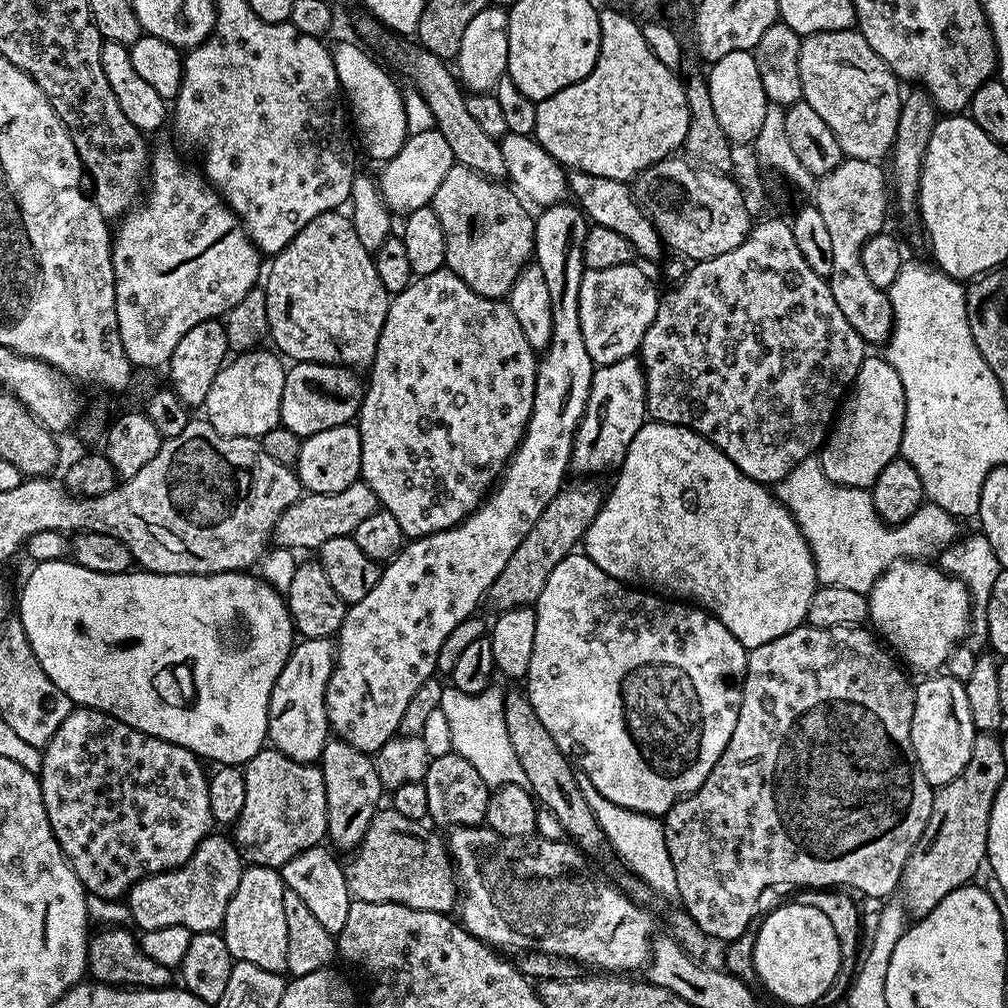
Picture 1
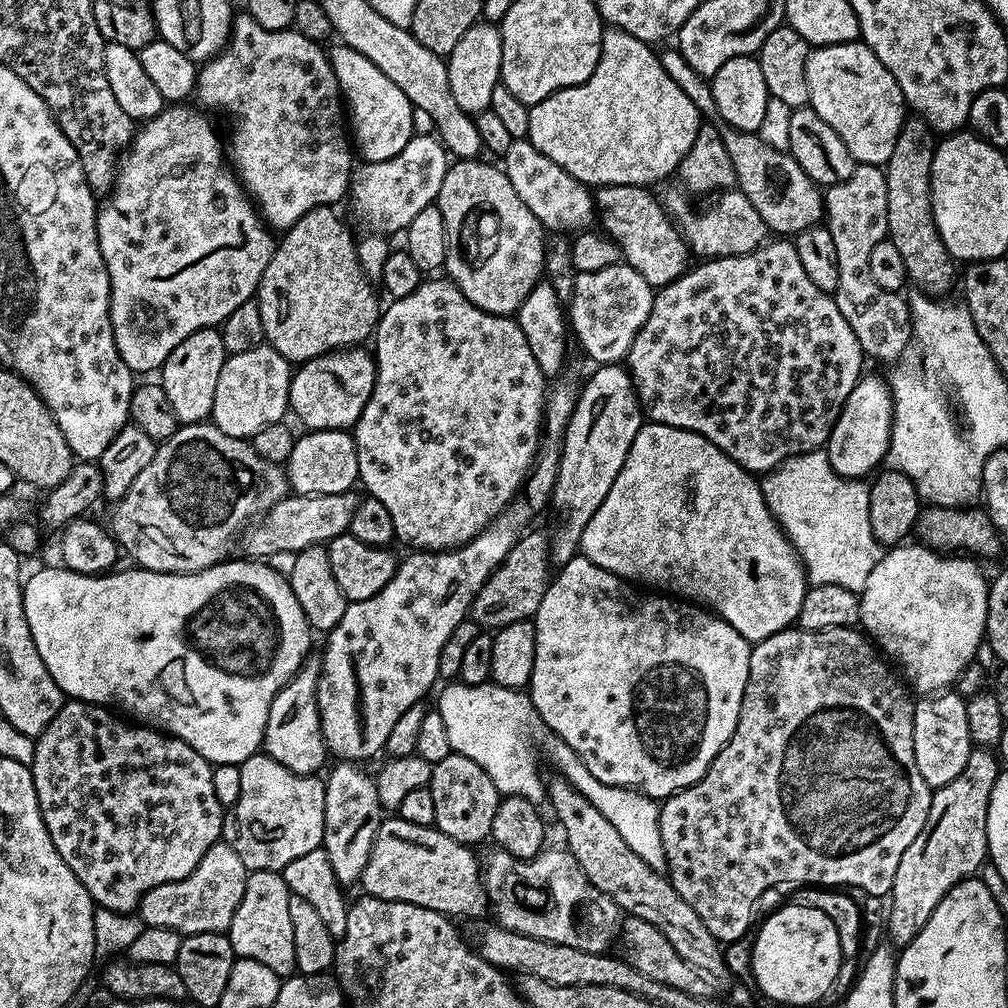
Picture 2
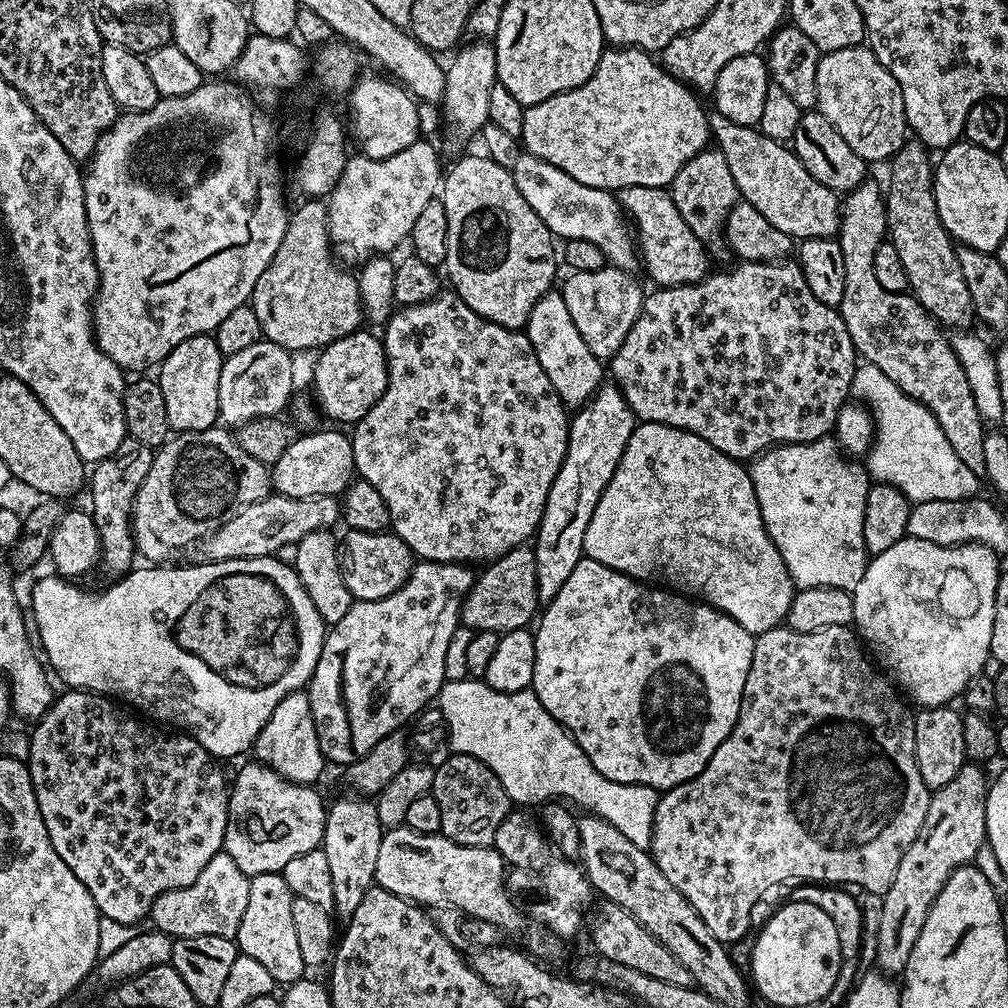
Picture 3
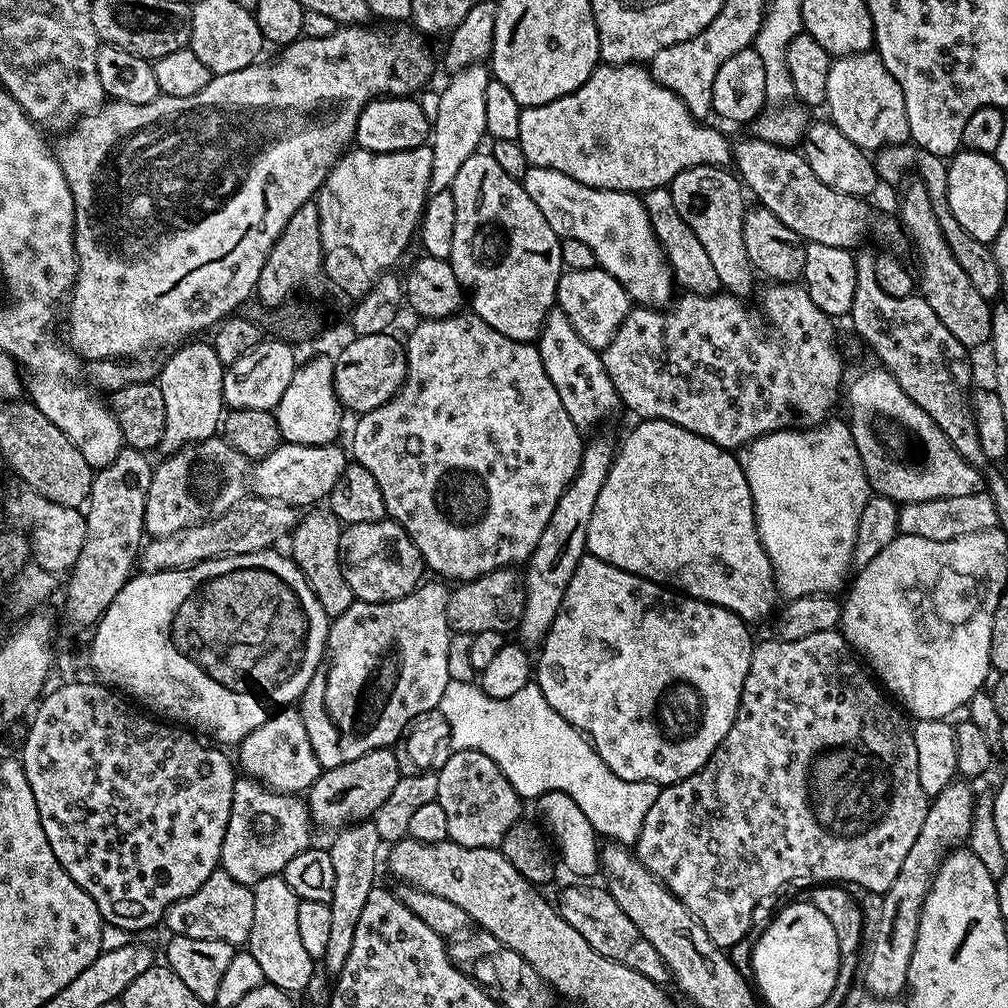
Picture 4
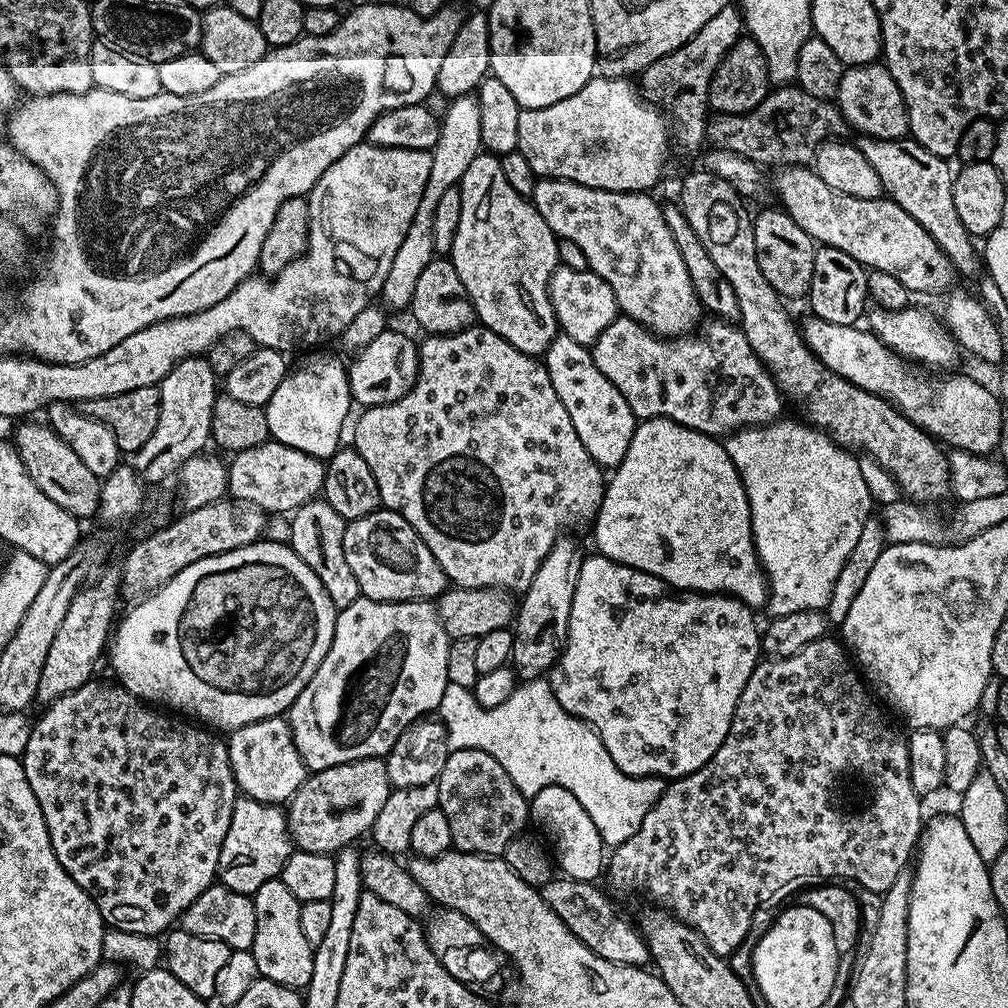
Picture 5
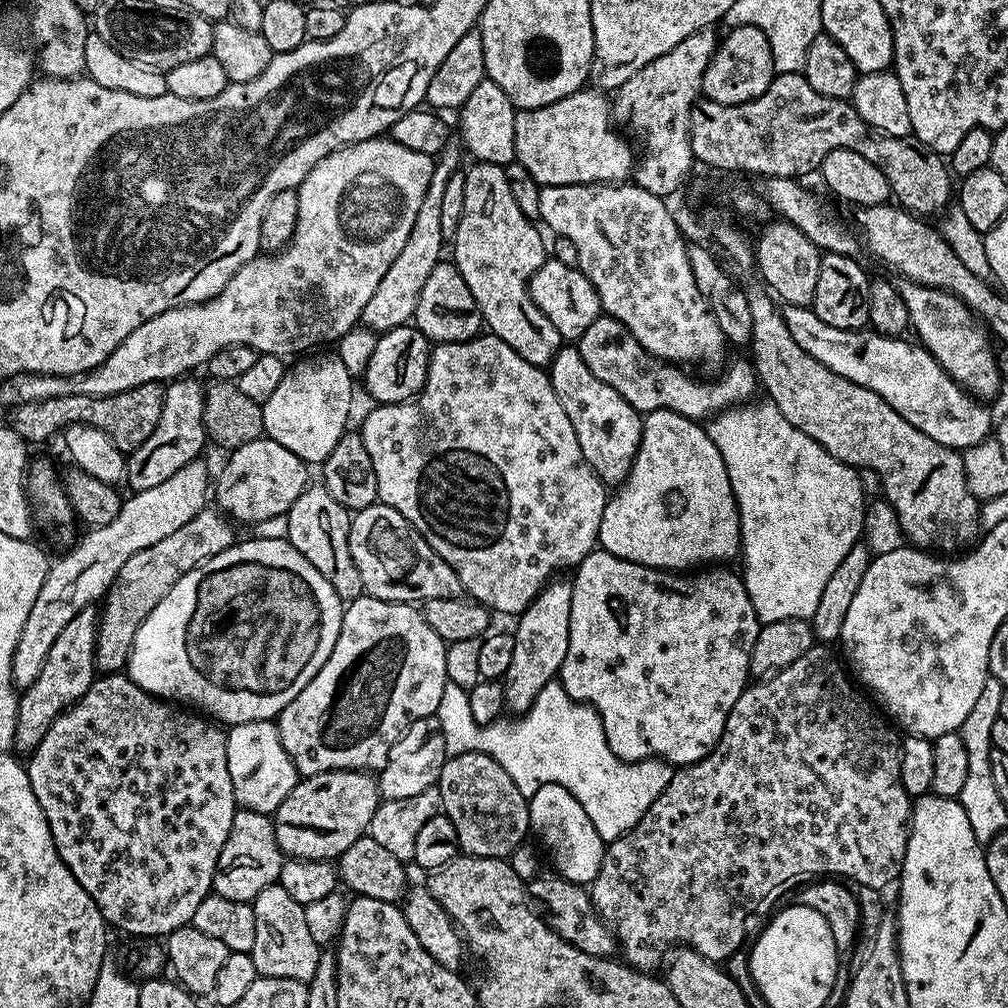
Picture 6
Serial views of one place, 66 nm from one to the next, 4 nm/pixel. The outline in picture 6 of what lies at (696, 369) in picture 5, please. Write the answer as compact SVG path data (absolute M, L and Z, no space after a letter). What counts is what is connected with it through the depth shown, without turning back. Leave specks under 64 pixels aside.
M602 314L597 320L589 320L586 330L575 341L574 347L580 351L582 362L594 374L602 378L606 386L614 386L630 406L641 414L658 410L670 410L697 422L707 421L724 411L751 401L758 392L756 369L747 359L736 360L724 372L724 380L695 380L683 367L675 363L665 363L650 354L634 338L634 335L612 316Z

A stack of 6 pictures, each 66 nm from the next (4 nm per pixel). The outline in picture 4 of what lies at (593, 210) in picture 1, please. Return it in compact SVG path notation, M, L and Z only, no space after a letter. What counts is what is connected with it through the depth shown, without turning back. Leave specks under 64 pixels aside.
M667 187L651 188L643 193L642 201L646 214L649 215L650 226L661 246L663 257L672 272L672 279L677 285L684 287L685 293L694 296L715 296L721 291L720 279L714 270L714 265L706 254L702 242L694 235L694 230L682 222L678 209L674 206L674 198Z

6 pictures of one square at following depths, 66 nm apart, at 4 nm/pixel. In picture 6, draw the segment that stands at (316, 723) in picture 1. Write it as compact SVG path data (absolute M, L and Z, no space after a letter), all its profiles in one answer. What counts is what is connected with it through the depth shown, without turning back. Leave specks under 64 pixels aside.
M268 720L235 724L229 727L226 738L227 765L237 805L247 811L273 815L300 779L280 742L279 725Z

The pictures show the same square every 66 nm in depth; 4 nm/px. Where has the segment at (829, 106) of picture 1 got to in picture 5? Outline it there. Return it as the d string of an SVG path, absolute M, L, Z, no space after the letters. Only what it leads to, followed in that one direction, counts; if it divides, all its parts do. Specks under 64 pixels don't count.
M875 63L847 67L839 82L836 104L845 121L861 135L879 140L903 139L910 130L908 110L897 83L885 65Z

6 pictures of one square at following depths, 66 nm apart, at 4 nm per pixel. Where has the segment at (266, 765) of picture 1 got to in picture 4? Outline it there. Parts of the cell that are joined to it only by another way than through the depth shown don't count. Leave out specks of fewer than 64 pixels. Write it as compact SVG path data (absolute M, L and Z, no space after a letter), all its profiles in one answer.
M237 779L234 786L234 798L230 806L230 822L226 826L226 838L222 838L220 868L230 874L234 882L255 886L262 878L283 873L286 862L290 862L294 854L309 847L308 835L311 832L314 832L314 828L310 823L308 805L299 795L275 792L256 779Z

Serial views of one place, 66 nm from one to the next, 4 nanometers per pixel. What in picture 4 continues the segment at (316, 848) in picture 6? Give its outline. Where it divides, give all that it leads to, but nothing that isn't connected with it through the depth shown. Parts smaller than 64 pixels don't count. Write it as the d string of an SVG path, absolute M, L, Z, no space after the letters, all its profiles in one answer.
M391 747L370 750L370 754L362 754L362 758L354 758L354 762L323 769L306 792L311 823L317 829L339 830L349 824L367 821L382 802L390 798L394 786L398 786L400 781L400 760L392 751Z

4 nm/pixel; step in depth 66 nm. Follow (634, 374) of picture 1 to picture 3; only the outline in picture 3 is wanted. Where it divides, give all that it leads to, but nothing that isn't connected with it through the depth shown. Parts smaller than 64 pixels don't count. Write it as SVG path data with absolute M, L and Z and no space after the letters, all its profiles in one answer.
M612 382L601 384L588 403L575 409L568 425L566 458L554 478L554 486L550 486L540 527L534 537L541 601L547 602L556 597L566 578L570 578L574 566L578 566L584 556L586 526L590 526L590 518L594 518L594 510L610 478L614 478L614 470L618 470L626 442L630 442L630 434L637 423L626 398Z

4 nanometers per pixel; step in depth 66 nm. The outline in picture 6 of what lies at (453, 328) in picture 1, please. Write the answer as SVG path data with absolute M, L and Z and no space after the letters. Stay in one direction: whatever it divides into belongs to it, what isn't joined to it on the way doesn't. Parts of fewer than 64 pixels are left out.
M481 334L466 342L436 344L428 354L428 380L424 384L422 391L415 398L404 401L403 404L376 404L373 409L373 412L365 418L364 425L359 425L358 431L362 442L366 446L366 454L370 454L370 462L374 462L374 478L378 478L379 503L386 506L394 506L394 510L398 510L398 514L402 514L402 518L406 518L412 523L414 530L418 530L418 534L422 534L422 538L426 538L426 542L430 542L430 546L436 553L450 565L454 570L454 574L458 574L461 589L476 603L483 604L485 608L493 613L513 612L513 614L519 614L524 612L530 606L530 602L534 602L536 595L543 588L548 587L553 577L563 573L560 572L563 568L575 570L582 562L582 558L586 558L597 547L600 538L600 527L602 526L602 514L608 505L609 489L604 481L598 478L598 474L592 469L590 462L586 462L586 458L582 454L582 446L578 446L578 434L574 434L574 426L570 426L570 418L566 418L566 410L562 410L562 402L558 402L558 394L554 394L551 375L541 365L526 362L526 358L522 358L517 352L510 350L510 346L506 346L506 342L502 342L498 337L491 334Z

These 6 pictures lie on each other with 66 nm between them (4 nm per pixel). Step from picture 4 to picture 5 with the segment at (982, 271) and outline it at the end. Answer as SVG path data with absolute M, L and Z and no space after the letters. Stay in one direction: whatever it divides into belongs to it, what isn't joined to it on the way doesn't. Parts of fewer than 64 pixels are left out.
M861 135L858 140L860 152L878 170L882 178L884 196L898 202L918 226L922 226L942 246L961 277L979 277L982 272L982 256L974 245L974 237L962 226L958 210L954 206L954 168L949 161L938 154L930 154L920 143L911 138L898 140L879 140L872 136Z

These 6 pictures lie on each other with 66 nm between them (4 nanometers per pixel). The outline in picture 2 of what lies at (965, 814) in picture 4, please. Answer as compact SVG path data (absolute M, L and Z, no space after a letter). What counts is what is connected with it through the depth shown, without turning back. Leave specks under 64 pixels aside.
M973 747L970 758L966 758L962 774L958 774L954 782L946 782L946 786L933 791L926 826L922 826L922 834L918 834L918 838L910 842L906 854L902 854L902 862L898 862L898 874L894 874L894 886L890 893L890 903L886 908L886 936L897 949L907 946L916 937L918 930L926 926L930 914L934 914L934 906L942 902L944 895L959 880L975 877L989 859L986 818L990 806L990 790L994 790L994 782L1001 771L1002 765L993 749Z

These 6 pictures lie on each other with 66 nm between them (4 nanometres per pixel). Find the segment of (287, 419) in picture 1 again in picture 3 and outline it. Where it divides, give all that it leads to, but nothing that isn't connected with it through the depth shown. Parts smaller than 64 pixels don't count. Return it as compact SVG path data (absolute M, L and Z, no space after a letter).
M357 330L319 349L316 365L312 368L312 384L316 387L315 403L319 411L340 424L355 426L382 398L388 385L388 359L384 342L379 335L371 336Z

